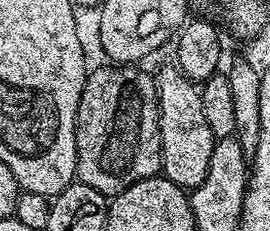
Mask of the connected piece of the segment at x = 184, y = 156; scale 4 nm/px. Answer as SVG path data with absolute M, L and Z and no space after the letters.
M178 66L163 67L157 71L159 89L159 128L163 150L162 174L184 189L193 189L205 181L209 173L209 159L217 142L215 135L205 125L205 113L201 113L199 87L183 76Z

